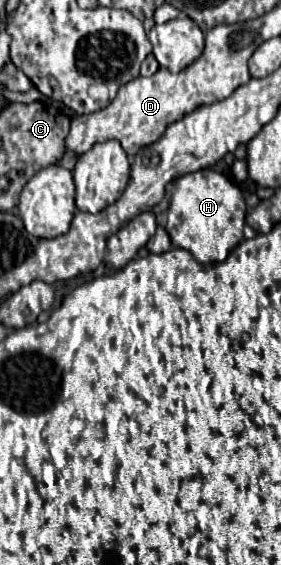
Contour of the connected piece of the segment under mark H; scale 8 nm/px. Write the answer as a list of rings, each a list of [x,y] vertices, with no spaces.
[[[206,168],[174,182],[166,232],[172,246],[188,250],[198,262],[222,262],[232,248],[242,242],[242,228],[246,216],[246,202],[238,186],[234,186],[226,176]]]

